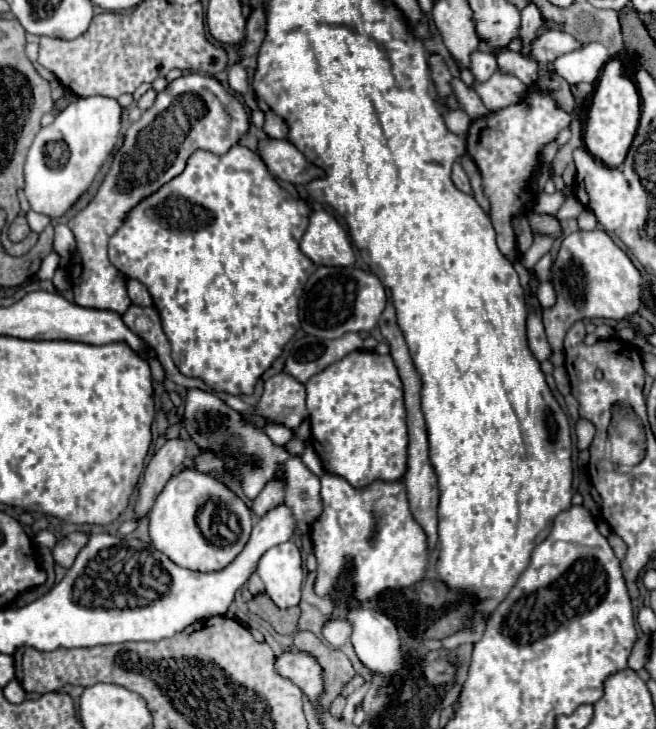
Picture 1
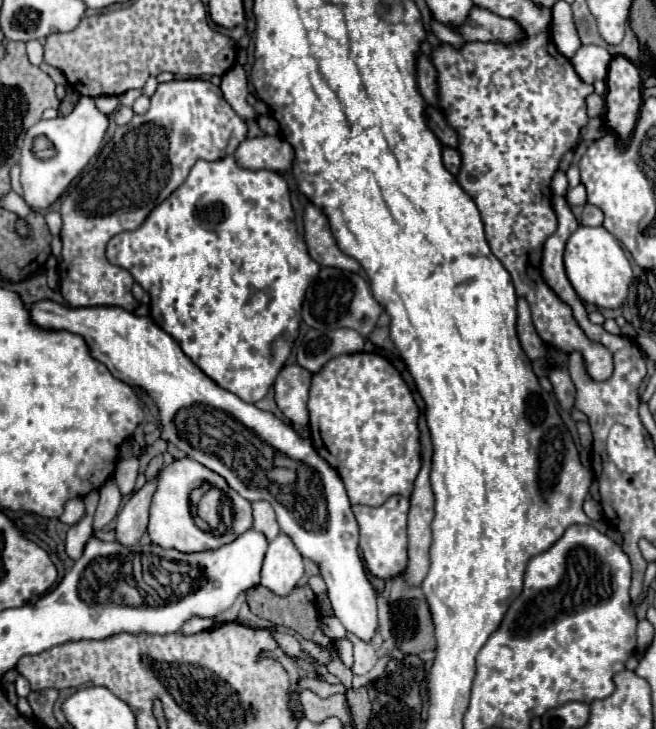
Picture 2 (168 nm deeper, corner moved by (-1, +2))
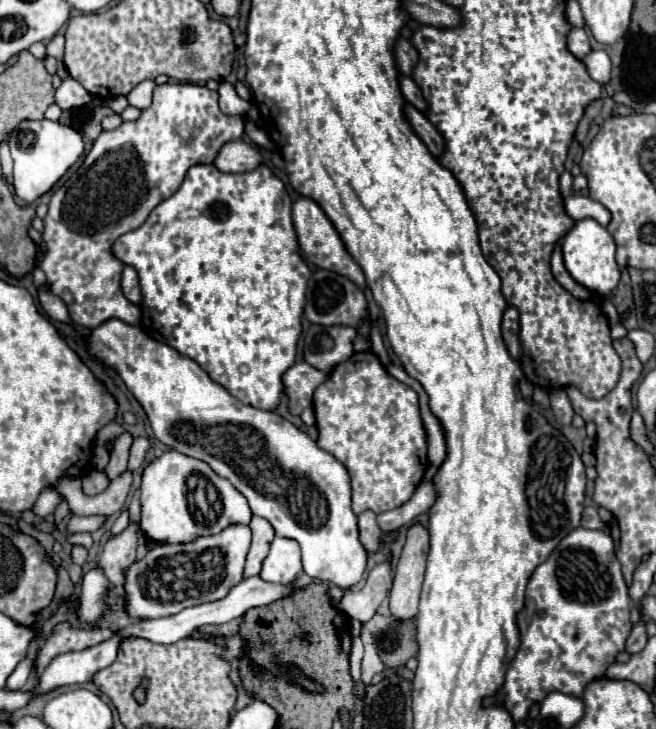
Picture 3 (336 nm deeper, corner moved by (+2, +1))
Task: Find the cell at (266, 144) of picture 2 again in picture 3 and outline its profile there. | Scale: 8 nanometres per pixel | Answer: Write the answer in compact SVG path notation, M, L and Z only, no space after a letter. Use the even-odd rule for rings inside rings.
M238 139L230 141L228 145L224 145L224 149L220 149L214 165L224 173L254 171L258 165L262 165L262 153L256 145Z

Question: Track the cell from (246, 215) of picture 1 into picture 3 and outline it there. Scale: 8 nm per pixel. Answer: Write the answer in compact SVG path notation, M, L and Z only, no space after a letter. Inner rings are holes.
M194 165L192 169L188 169L182 187L172 197L168 197L168 201L162 201L150 213L148 221L140 229L134 229L132 233L126 233L114 241L112 253L124 265L134 267L140 277L140 289L142 289L142 305L140 305L142 323L140 325L152 339L158 339L178 349L182 355L194 359L212 377L212 381L220 383L224 389L228 389L228 393L232 393L244 405L252 405L252 407L266 409L266 411L276 409L280 395L284 391L282 373L288 367L292 367L296 359L296 343L302 331L300 317L302 317L302 307L304 307L304 293L306 293L306 283L312 273L298 249L298 239L296 239L296 231L292 225L292 199L286 193L284 183L276 175L272 175L272 171L266 165L260 165L250 173L222 173L218 171L216 165Z

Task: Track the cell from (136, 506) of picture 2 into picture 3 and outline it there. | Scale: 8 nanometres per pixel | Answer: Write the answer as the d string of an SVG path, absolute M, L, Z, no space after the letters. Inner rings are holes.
M128 523L128 527L112 535L108 543L104 545L100 567L104 567L106 577L114 585L116 595L122 595L122 583L124 583L124 569L136 561L136 547L138 547L138 523Z

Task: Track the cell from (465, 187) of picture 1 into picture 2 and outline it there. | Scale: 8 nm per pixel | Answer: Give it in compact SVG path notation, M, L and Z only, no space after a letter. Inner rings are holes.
M443 146L443 164L445 164L445 168L451 174L457 174L459 168L461 168L461 156L459 156L459 152L455 148Z

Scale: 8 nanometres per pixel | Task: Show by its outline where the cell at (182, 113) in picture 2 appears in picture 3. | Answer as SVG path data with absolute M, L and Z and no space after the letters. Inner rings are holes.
M194 83L156 85L152 105L142 111L140 119L124 121L118 129L100 133L82 167L52 193L48 215L44 219L42 237L48 245L48 253L40 259L38 267L46 273L48 289L66 303L72 323L88 329L112 317L130 325L140 323L140 307L130 303L122 293L120 277L124 263L112 255L112 243L120 235L138 229L156 205L172 197L180 189L184 175L192 165L214 163L222 145L240 139L242 133L244 121L240 117L224 115L218 109L218 93Z

